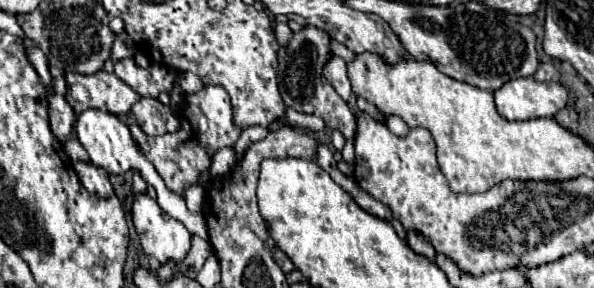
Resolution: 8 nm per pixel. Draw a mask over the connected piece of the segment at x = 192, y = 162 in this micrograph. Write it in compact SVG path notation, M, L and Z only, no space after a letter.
M206 85L202 91L186 95L186 107L178 131L160 137L150 137L142 133L137 122L130 127L130 131L146 159L156 167L158 175L164 179L166 187L178 195L184 195L188 187L196 185L198 177L210 169L214 153L222 147L232 147L240 135L240 129L232 123L232 107L228 93L218 85Z

